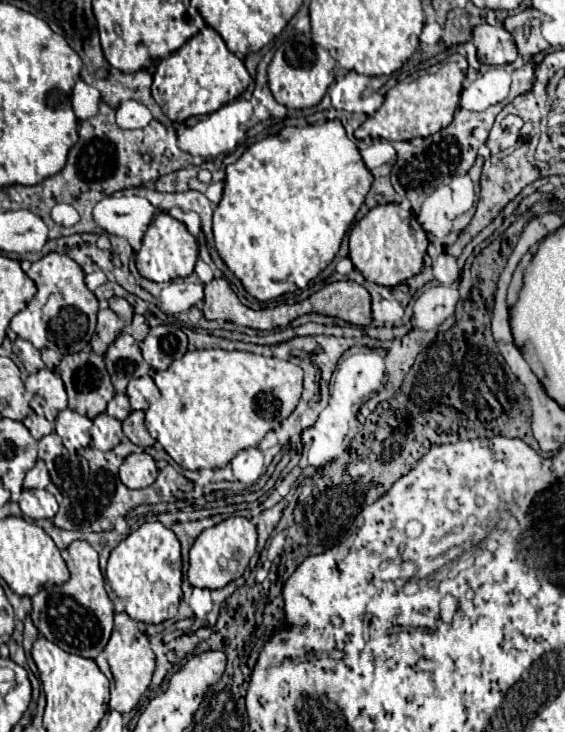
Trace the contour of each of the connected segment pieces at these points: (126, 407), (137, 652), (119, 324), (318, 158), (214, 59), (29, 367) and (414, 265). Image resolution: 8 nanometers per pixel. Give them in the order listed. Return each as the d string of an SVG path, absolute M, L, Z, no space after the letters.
M116 393L114 397L112 397L112 401L108 403L108 415L110 417L116 417L118 421L124 421L128 415L130 415L130 403L128 403L128 397L124 395L124 393Z
M116 613L112 637L102 651L102 657L98 657L98 667L102 671L108 669L112 673L112 679L114 679L112 687L110 687L110 701L108 701L110 709L116 709L122 715L130 713L138 705L144 691L148 689L156 661L154 661L154 653L150 649L146 633L126 613Z
M110 309L98 311L98 327L90 341L92 351L98 355L104 355L106 349L114 343L114 339L124 331L124 327L126 327L126 323L114 311L110 311Z
M334 119L334 121L317 122L306 127L284 127L280 133L276 135L268 135L264 137L262 141L254 143L252 147L248 147L244 151L244 155L226 167L226 179L224 179L223 195L216 211L213 213L212 230L214 241L216 241L216 249L222 257L222 261L228 265L228 269L242 281L244 289L256 297L258 301L270 301L270 299L276 299L284 293L292 293L296 289L304 289L320 271L324 271L332 259L336 257L338 249L340 249L340 243L342 243L342 237L346 235L348 227L352 225L358 209L362 207L364 203L364 197L366 193L370 191L370 185L372 185L372 173L368 171L368 167L364 165L362 157L360 157L360 151L358 147L348 139L340 119Z
M204 27L176 53L160 61L153 74L151 93L166 117L174 123L184 123L188 117L214 113L222 105L234 101L246 91L250 81L252 77L248 75L244 63L228 51L224 39L212 27Z
M18 337L18 339L12 343L12 351L14 351L14 355L20 359L20 363L24 365L24 369L26 369L28 373L36 373L36 371L44 369L44 363L42 363L42 359L40 359L40 351L38 351L30 341L24 341L24 339Z
M398 203L374 207L350 231L350 259L366 281L376 285L394 287L420 273L428 237L414 215L406 213Z

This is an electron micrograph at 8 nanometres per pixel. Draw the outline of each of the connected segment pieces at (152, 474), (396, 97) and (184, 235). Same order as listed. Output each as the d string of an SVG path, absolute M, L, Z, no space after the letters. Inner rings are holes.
M132 453L120 465L120 481L128 489L142 489L156 481L158 467L148 453Z
M450 61L438 63L430 69L422 69L394 85L382 103L382 107L370 115L354 132L357 139L370 141L375 138L388 141L410 141L414 137L428 137L452 123L454 111L458 109L462 81L466 77L462 65L448 65Z
M160 213L148 225L148 231L142 239L142 247L136 253L136 267L142 277L156 281L156 283L164 283L164 281L170 281L176 277L188 277L194 271L196 259L198 259L196 239L188 233L184 223L170 217L168 213Z

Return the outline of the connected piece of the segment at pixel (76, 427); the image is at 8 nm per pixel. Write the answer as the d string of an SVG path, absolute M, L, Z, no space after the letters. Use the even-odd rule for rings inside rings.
M64 409L56 419L56 433L70 453L76 453L80 447L90 445L90 427L92 421L72 409Z

